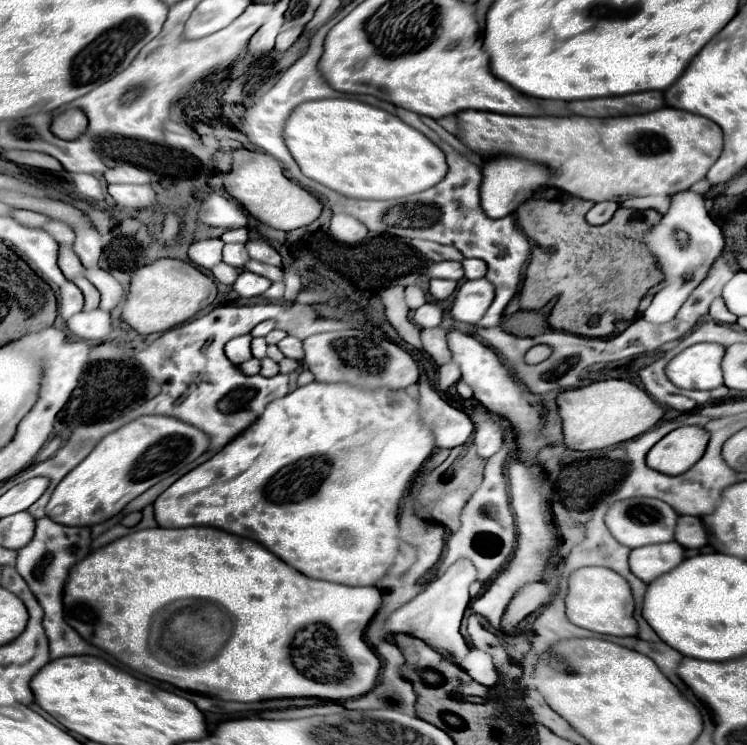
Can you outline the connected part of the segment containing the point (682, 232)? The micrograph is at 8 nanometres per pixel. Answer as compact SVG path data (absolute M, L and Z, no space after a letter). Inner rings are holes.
M681 191L671 197L671 207L665 213L665 217L651 229L651 233L645 239L649 251L659 259L661 269L665 273L665 287L655 293L651 305L645 309L643 317L649 323L663 325L669 323L679 307L685 303L687 295L703 281L703 275L707 275L711 261L715 261L715 255L723 251L723 233L719 225L709 217L709 211L705 207L703 195L697 195L693 191ZM677 237L687 237L685 245L679 243Z

